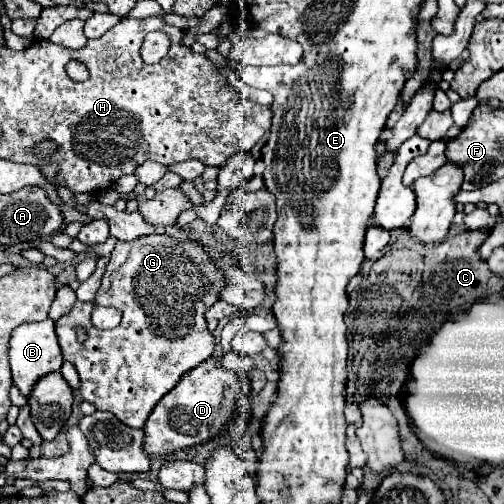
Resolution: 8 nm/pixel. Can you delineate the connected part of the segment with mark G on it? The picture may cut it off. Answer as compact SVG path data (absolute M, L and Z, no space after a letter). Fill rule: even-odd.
M159 234L143 236L143 238L133 240L133 242L117 242L115 250L111 252L111 260L109 260L109 264L107 264L107 270L105 270L105 274L103 274L103 282L101 282L101 288L99 288L95 300L93 300L93 302L75 302L73 308L71 308L71 312L65 314L65 316L61 316L61 318L55 322L55 332L57 332L57 338L59 338L59 346L61 346L63 358L69 360L69 362L73 362L75 368L77 368L77 372L79 372L79 378L81 378L79 390L81 390L83 400L91 402L97 410L113 412L123 424L127 424L127 426L131 426L131 428L143 428L143 424L145 424L147 416L151 414L153 406L175 386L175 382L177 382L187 370L191 370L191 368L195 368L197 364L201 364L203 360L211 358L211 354L213 354L213 350L215 350L215 342L213 342L213 334L211 334L209 328L207 328L205 310L213 304L215 298L219 298L219 288L221 288L221 286L223 286L223 276L221 276L221 272L213 266L211 258L205 254L205 250L203 250L203 256L201 256L201 252L199 252L197 248L193 248L193 246L189 246L189 244L181 244L181 242L177 242L175 238L169 238L169 236L159 236ZM93 306L113 306L113 308L121 310L121 312L123 312L121 324L119 324L117 328L113 328L113 330L95 330L93 324L91 324ZM79 328L83 328L85 334L87 334L87 340L85 340L85 342L79 342L79 340L77 340L77 330L79 330Z

